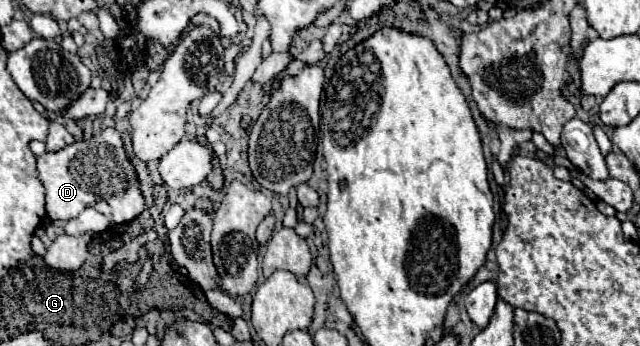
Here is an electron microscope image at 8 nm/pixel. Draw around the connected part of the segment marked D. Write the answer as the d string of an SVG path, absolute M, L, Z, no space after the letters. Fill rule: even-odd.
M111 126L95 134L91 140L73 142L59 152L47 152L37 158L37 170L47 190L47 216L51 220L77 218L87 206L93 206L101 198L111 206L115 224L129 222L147 208L139 178L127 158L121 132Z

